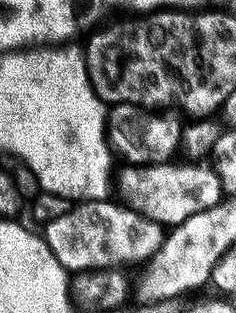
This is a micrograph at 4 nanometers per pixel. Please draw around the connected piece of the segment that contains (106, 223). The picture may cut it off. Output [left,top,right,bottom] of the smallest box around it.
[42,200,166,272]

